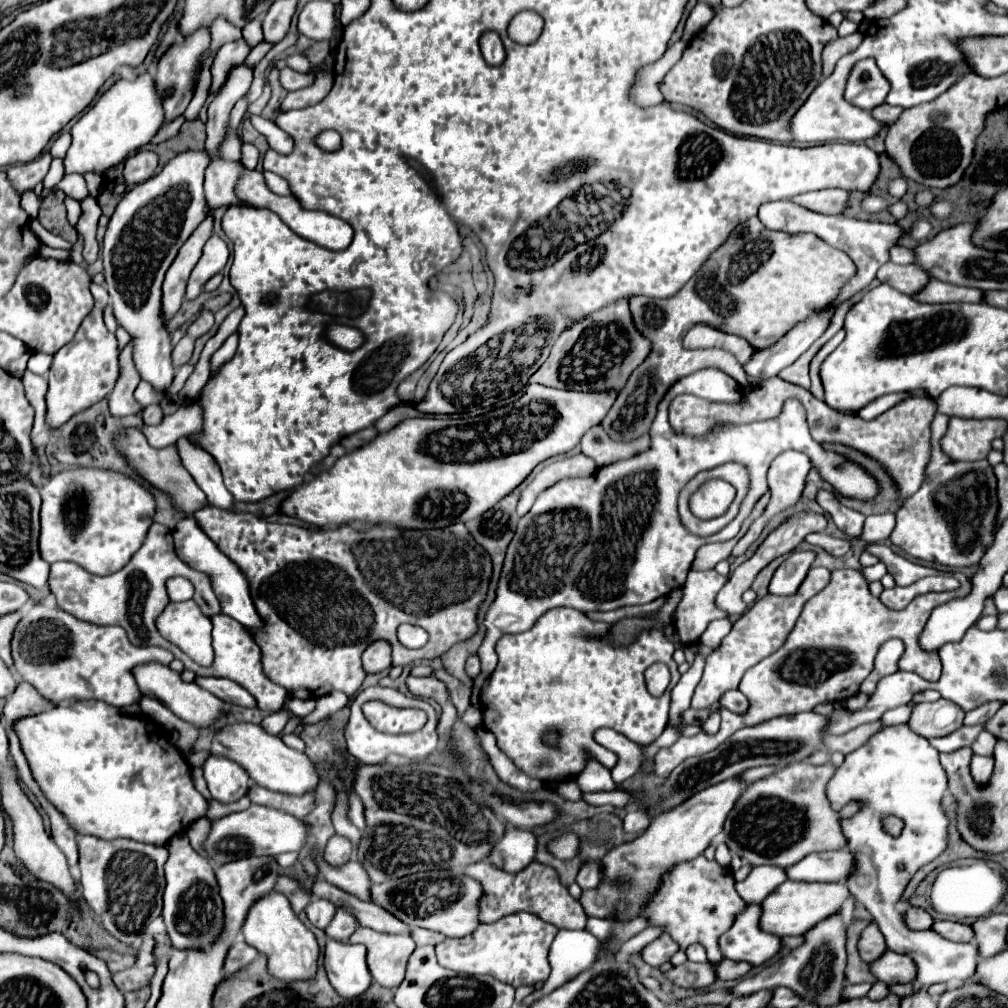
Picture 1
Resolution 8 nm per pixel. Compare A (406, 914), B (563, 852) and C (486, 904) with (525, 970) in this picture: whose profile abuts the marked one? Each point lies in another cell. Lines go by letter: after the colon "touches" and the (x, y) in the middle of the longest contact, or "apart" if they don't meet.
A: touches (464, 935)
B: apart
C: touches (529, 913)

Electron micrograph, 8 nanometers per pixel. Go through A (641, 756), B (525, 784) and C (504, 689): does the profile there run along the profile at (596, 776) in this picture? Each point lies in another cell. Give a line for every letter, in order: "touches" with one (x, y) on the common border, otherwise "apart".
A: touches (613, 778)
B: apart
C: touches (596, 758)

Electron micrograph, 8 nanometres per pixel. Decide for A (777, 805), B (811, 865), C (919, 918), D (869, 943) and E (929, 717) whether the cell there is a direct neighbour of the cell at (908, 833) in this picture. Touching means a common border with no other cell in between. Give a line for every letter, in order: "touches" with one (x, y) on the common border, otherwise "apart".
A: touches (827, 796)
B: touches (852, 862)
C: touches (910, 927)
D: touches (881, 933)
E: touches (915, 732)

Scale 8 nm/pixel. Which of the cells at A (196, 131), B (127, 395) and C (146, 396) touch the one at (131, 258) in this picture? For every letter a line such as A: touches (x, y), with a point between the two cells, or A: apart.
A: touches (188, 150)
B: touches (133, 362)
C: touches (151, 385)

